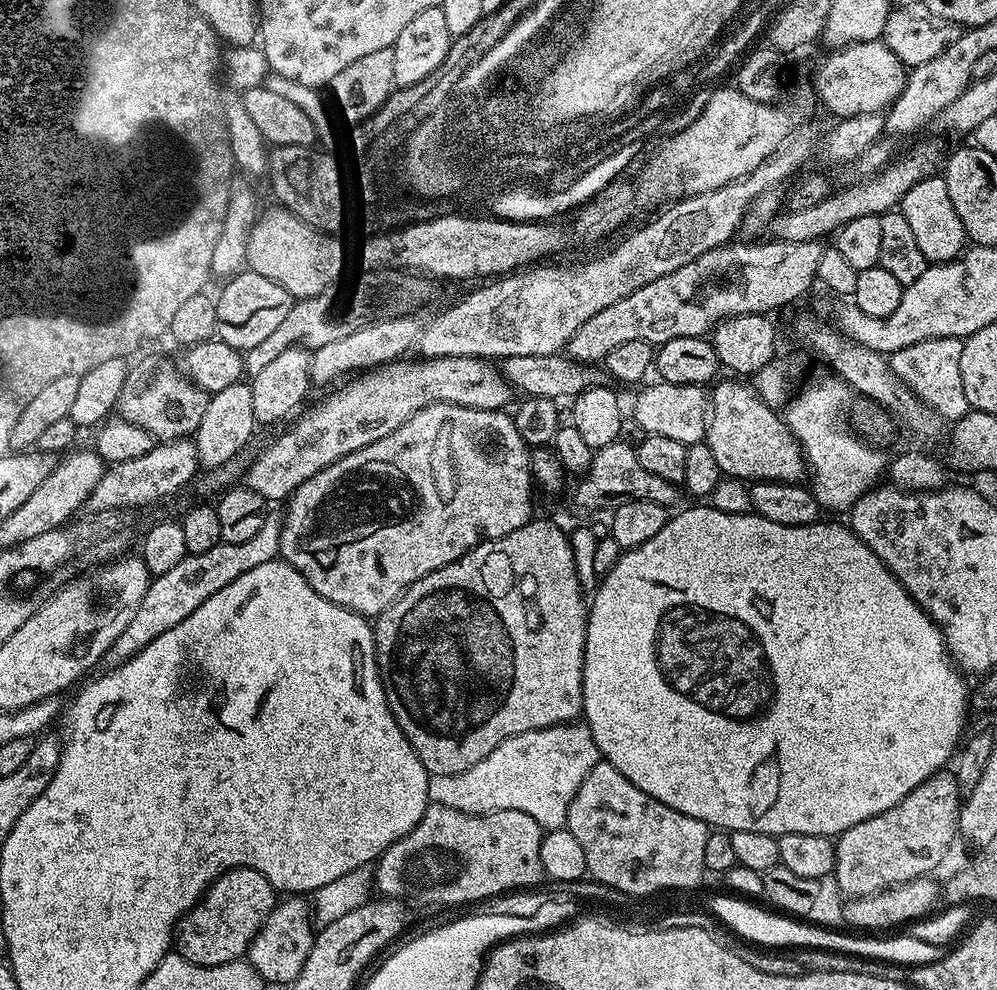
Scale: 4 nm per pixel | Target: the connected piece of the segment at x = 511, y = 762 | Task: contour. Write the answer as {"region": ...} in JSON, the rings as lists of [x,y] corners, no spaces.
{"region":[[[555,724],[506,738],[482,762],[470,766],[470,770],[462,770],[462,774],[429,776],[428,799],[475,816],[498,810],[522,810],[522,814],[530,814],[545,830],[562,828],[568,823],[570,802],[574,802],[578,786],[582,786],[586,774],[601,760],[587,724]]]}

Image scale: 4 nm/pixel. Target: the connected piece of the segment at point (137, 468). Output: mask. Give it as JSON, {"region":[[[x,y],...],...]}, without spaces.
{"region":[[[191,439],[156,442],[149,452],[138,458],[107,465],[98,486],[94,486],[88,496],[86,508],[92,514],[120,514],[123,508],[144,508],[174,495],[188,483],[189,487],[197,476],[196,445]]]}

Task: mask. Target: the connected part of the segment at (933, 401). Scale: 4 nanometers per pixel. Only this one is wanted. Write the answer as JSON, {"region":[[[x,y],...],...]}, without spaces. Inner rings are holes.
{"region":[[[926,338],[926,342],[914,342],[906,350],[891,353],[890,363],[894,374],[910,386],[913,394],[926,406],[930,406],[945,421],[960,420],[970,411],[966,402],[966,389],[962,386],[962,346],[958,338]]]}

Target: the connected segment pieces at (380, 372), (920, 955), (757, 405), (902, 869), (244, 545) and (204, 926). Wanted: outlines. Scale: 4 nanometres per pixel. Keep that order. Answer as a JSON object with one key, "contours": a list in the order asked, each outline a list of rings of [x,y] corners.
{"contours":[[[[467,356],[466,358],[415,358],[407,364],[407,359],[401,358],[390,364],[382,364],[378,368],[365,371],[355,378],[349,379],[345,388],[337,390],[333,396],[325,398],[321,404],[316,404],[293,428],[288,428],[269,448],[264,448],[252,460],[248,468],[247,487],[264,496],[265,501],[287,501],[298,486],[318,470],[334,463],[338,458],[350,454],[354,450],[362,450],[362,446],[370,446],[378,442],[378,438],[386,438],[402,426],[418,410],[431,404],[457,404],[478,410],[501,411],[512,400],[514,389],[509,384],[499,367],[491,359],[482,356]]],[[[722,894],[710,897],[706,905],[704,905],[705,909],[711,913],[713,917],[718,916],[724,925],[744,938],[742,939],[743,941],[760,948],[770,950],[816,948],[900,965],[926,965],[936,961],[944,953],[943,947],[930,942],[924,942],[924,940],[914,937],[909,932],[903,932],[900,936],[892,936],[896,934],[890,934],[887,935],[890,936],[888,938],[868,938],[866,936],[869,935],[866,934],[850,933],[856,936],[842,934],[840,930],[799,921],[786,914],[768,909],[767,907],[764,907],[764,909],[756,905],[759,903],[738,897],[734,894]]],[[[740,378],[728,379],[732,380],[721,379],[711,389],[706,437],[721,473],[745,482],[781,480],[783,484],[801,483],[806,476],[806,457],[783,415],[777,409],[769,408],[751,383]]],[[[941,770],[914,790],[910,790],[910,794],[906,794],[902,802],[890,806],[890,810],[874,818],[866,818],[866,822],[858,822],[858,826],[850,826],[850,830],[840,833],[835,841],[835,887],[848,898],[873,896],[876,892],[887,892],[894,886],[932,874],[947,858],[948,851],[952,848],[952,839],[957,839],[961,803],[962,789],[955,775],[951,771]]],[[[265,515],[262,530],[258,530],[254,538],[246,538],[246,542],[215,544],[210,546],[210,550],[202,550],[202,554],[189,554],[186,558],[182,558],[182,562],[166,570],[166,574],[151,577],[148,581],[146,598],[142,598],[142,602],[138,604],[138,611],[135,612],[134,618],[130,618],[126,630],[122,630],[122,634],[114,638],[110,650],[106,650],[102,661],[103,667],[109,669],[122,666],[139,654],[143,648],[150,646],[150,642],[154,642],[158,634],[166,634],[166,630],[178,626],[182,618],[194,614],[194,610],[198,610],[198,606],[202,606],[206,598],[218,594],[222,586],[230,586],[234,578],[242,578],[246,570],[254,570],[254,566],[262,566],[262,562],[277,559],[280,556],[280,535],[283,525],[284,521],[279,515]]],[[[232,868],[204,891],[174,933],[174,948],[179,956],[202,966],[218,966],[239,960],[252,945],[252,939],[278,903],[278,893],[258,870]]]]}

